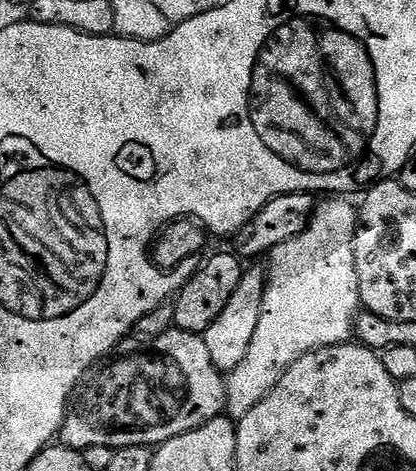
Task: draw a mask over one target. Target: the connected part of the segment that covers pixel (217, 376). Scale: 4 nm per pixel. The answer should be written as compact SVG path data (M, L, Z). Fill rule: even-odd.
M173 328L153 338L129 336L80 379L66 407L58 438L63 445L81 452L95 446L105 446L115 451L127 446L156 448L169 438L182 436L221 417L226 410L225 385L225 375L214 368L201 335Z

